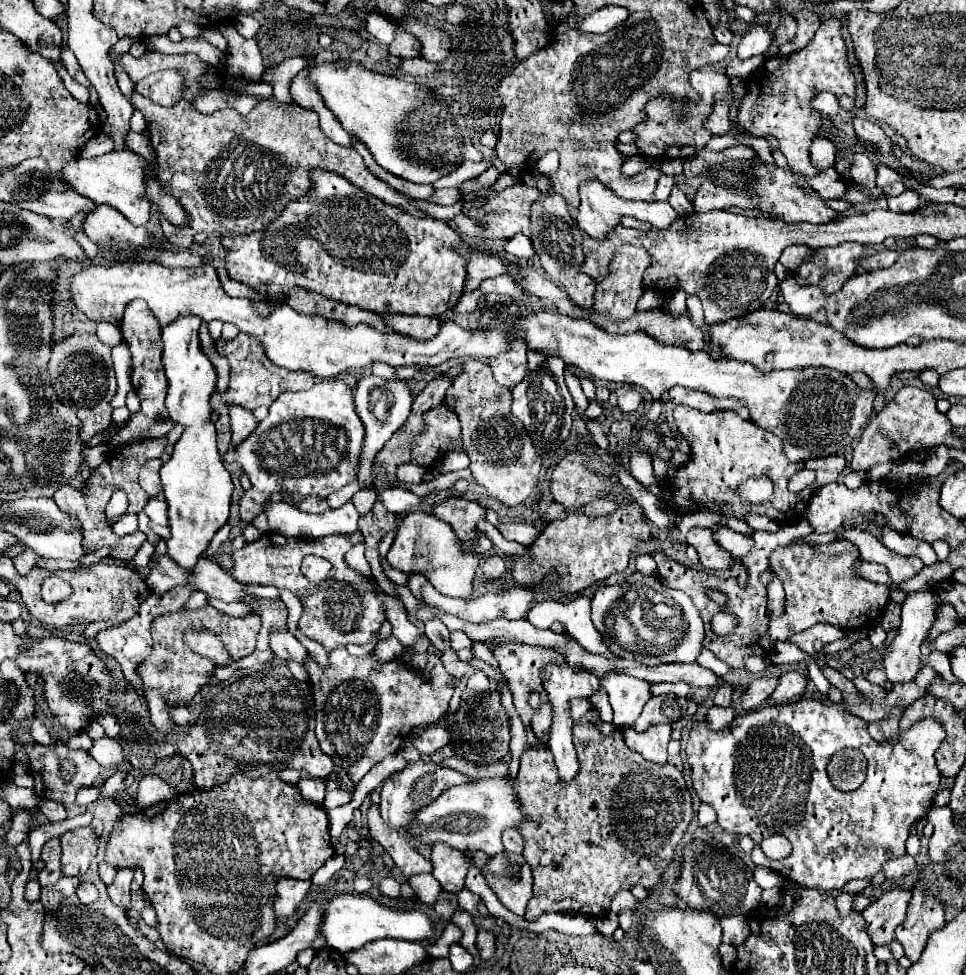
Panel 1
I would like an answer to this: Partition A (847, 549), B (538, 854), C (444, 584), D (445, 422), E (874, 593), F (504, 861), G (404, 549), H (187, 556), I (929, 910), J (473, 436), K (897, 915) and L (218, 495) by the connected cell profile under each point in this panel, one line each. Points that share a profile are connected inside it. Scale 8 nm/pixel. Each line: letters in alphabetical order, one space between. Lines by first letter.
A E
B
C G
D
F
H L
I
J
K

